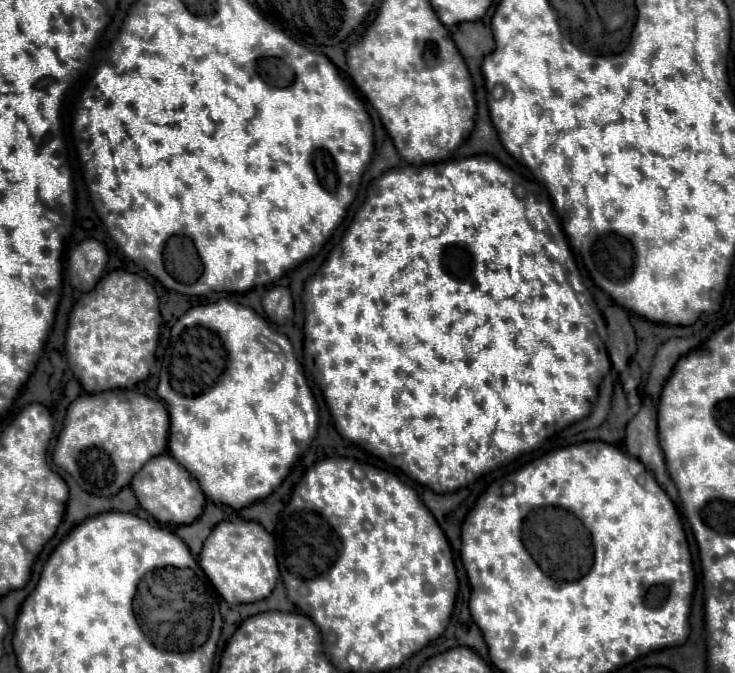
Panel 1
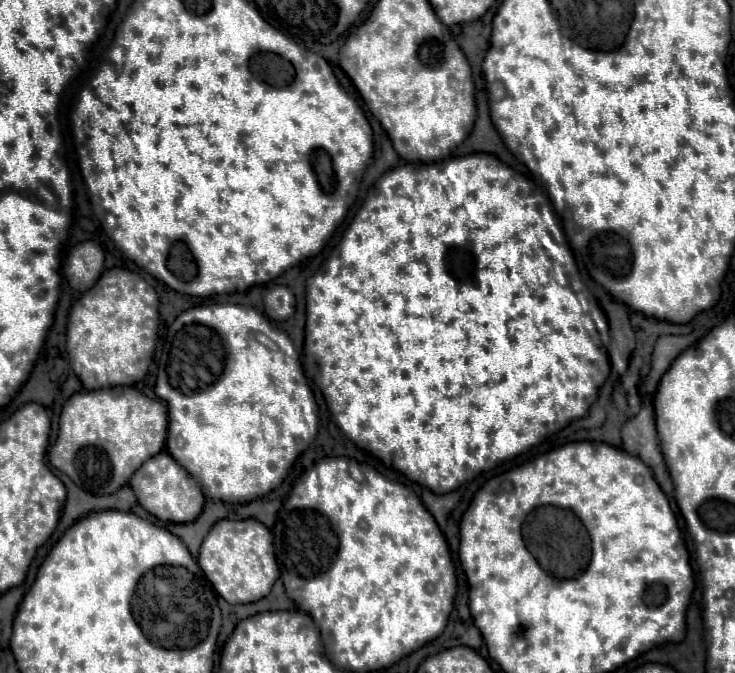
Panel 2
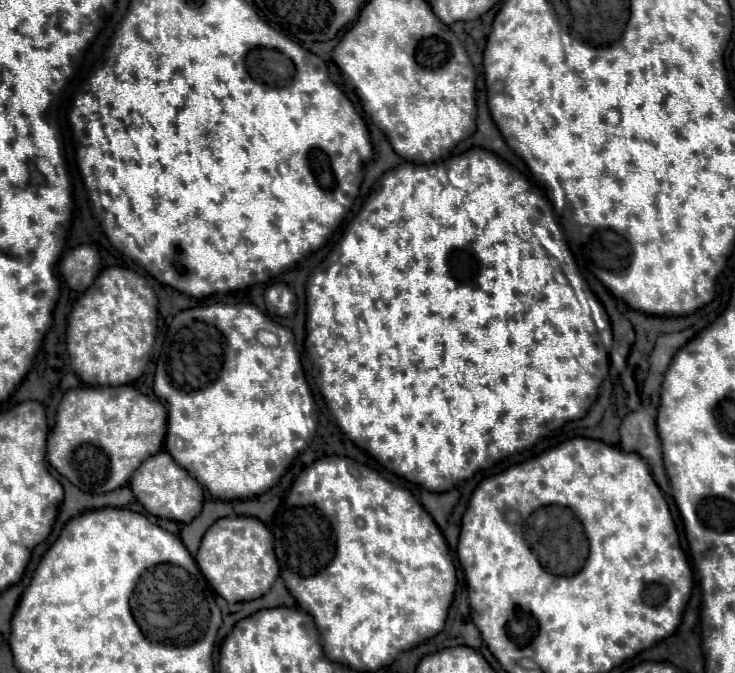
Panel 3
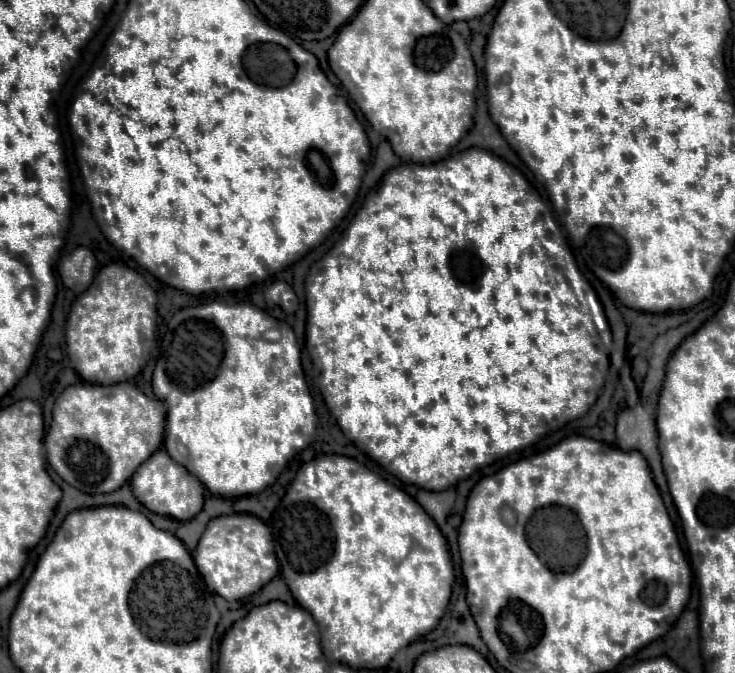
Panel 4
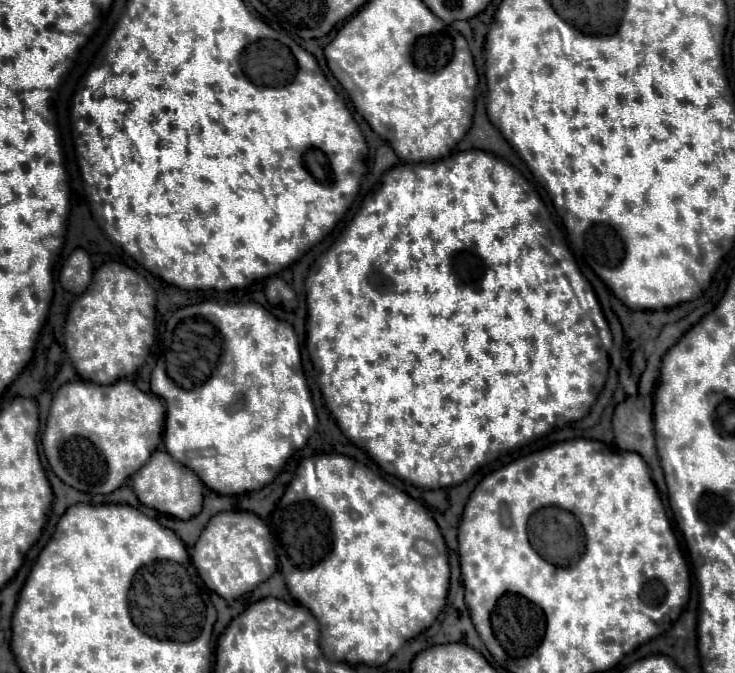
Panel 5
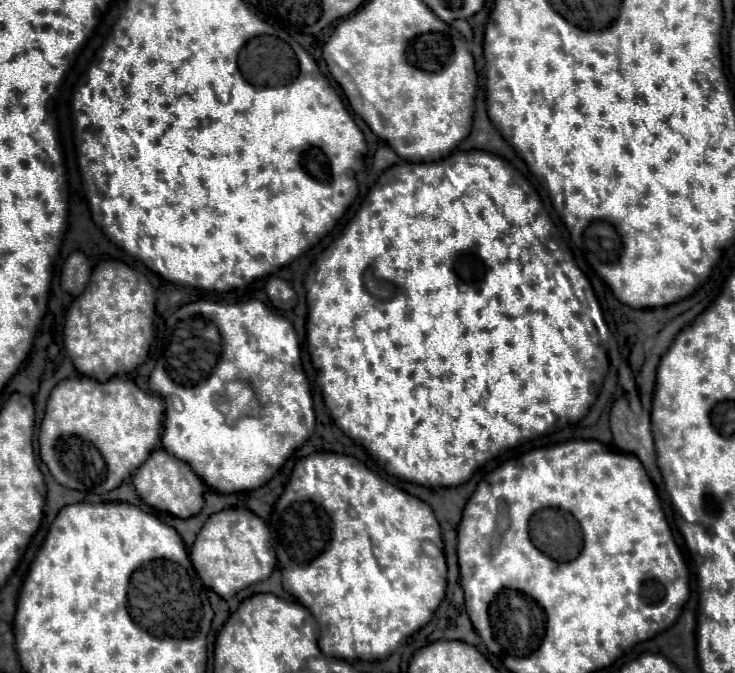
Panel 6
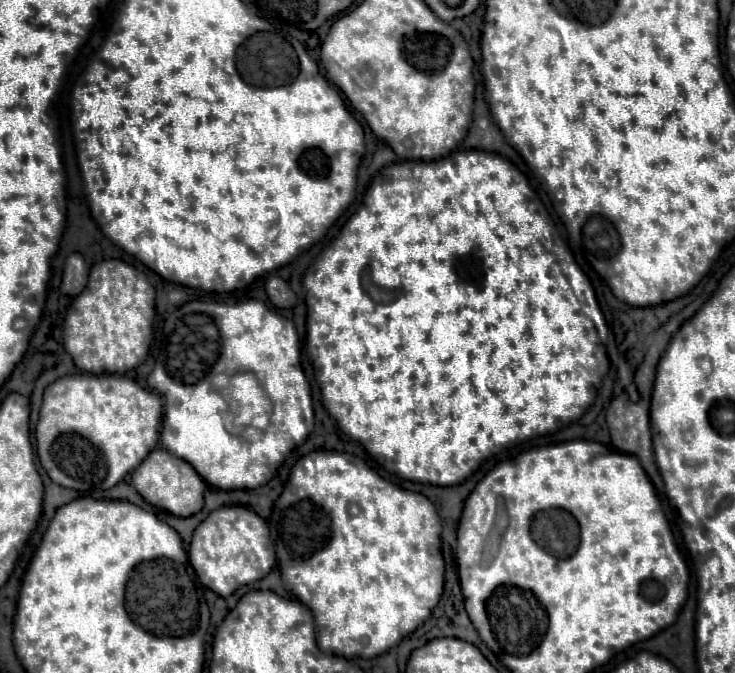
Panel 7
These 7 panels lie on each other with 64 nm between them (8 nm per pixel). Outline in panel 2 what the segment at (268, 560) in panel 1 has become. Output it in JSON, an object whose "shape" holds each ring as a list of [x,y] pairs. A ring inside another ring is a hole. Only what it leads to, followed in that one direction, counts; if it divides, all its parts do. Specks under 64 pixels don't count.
{"shape":[[[220,520],[202,542],[198,564],[214,590],[228,604],[246,604],[270,594],[278,578],[278,564],[272,550],[272,534],[258,520]]]}

